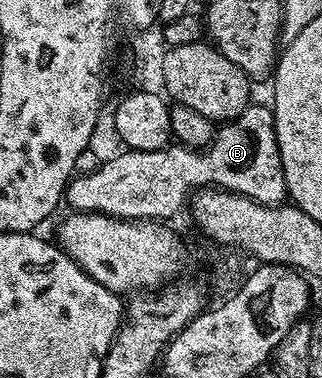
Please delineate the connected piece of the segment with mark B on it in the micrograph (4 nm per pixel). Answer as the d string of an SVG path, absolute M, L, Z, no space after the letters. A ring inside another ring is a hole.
M251 103L236 119L223 123L203 151L179 144L169 144L157 151L124 150L114 160L101 163L97 170L73 177L67 184L66 202L73 211L104 213L122 220L168 220L181 208L183 211L190 193L205 187L240 193L264 205L280 204L287 199L283 159L275 136L274 111L269 105Z

